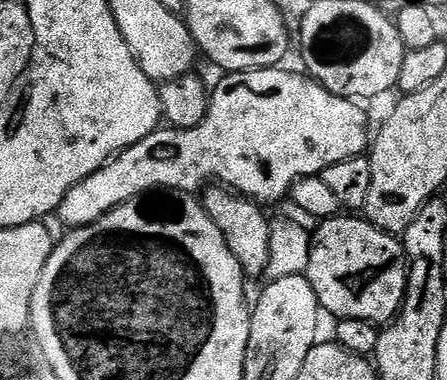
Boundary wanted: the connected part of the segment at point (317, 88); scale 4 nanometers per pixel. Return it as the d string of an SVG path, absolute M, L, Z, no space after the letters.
M285 67L254 68L251 72L232 72L223 75L210 92L210 105L204 122L195 128L159 127L140 142L119 152L100 170L88 174L84 182L76 182L64 202L60 202L56 219L67 229L83 228L96 222L116 206L139 196L169 190L174 194L194 194L205 189L215 176L225 186L259 205L277 205L287 199L290 187L302 176L321 176L328 166L344 162L353 156L363 155L372 140L366 129L366 112L361 103L332 94L323 84L309 75L285 72Z

